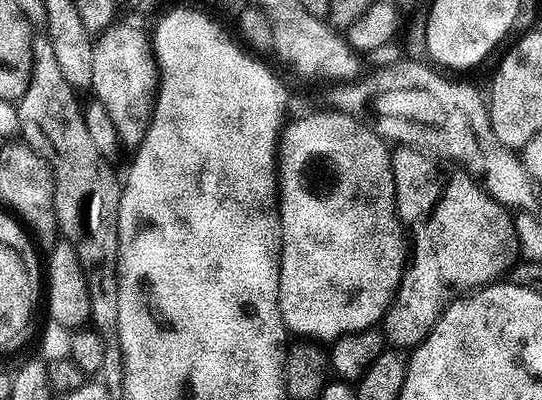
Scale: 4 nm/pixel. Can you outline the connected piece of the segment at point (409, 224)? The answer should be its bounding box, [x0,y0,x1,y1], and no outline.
[381,146,519,350]

